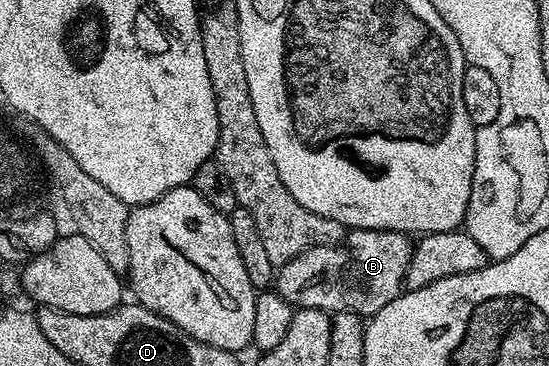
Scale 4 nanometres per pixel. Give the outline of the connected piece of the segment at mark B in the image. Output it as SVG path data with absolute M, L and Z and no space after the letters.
M350 230L345 240L335 246L317 246L300 252L288 264L277 267L276 292L299 310L324 310L331 315L352 312L369 316L380 312L384 304L392 304L403 293L408 260L412 260L414 242L411 235L387 230Z

